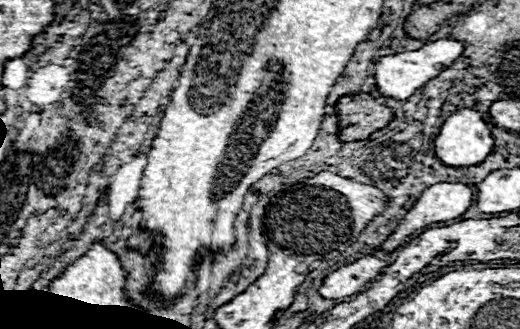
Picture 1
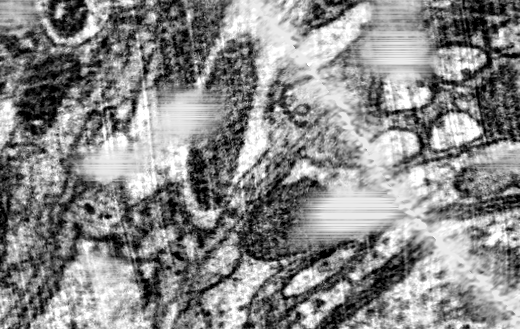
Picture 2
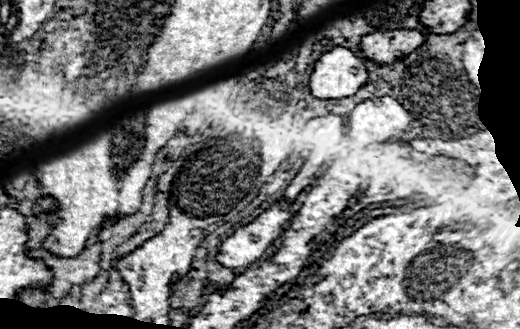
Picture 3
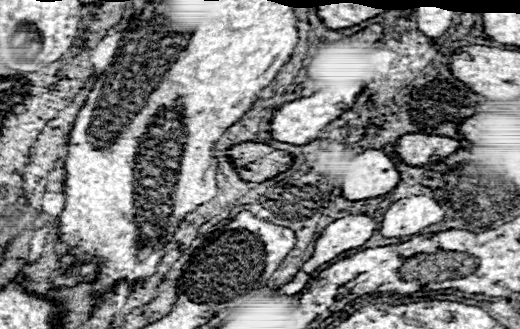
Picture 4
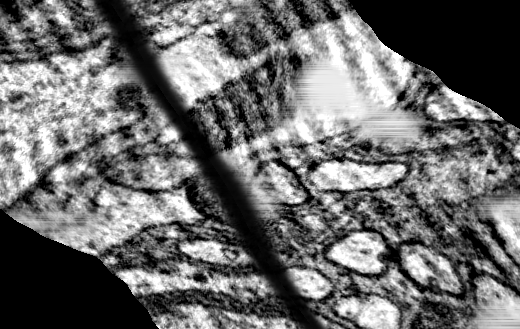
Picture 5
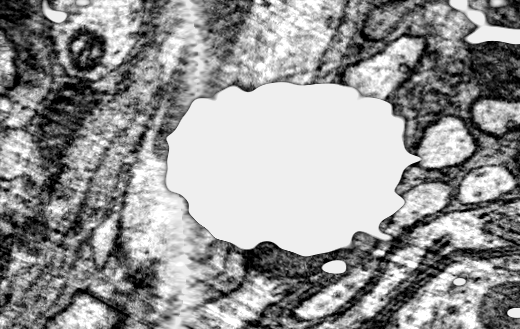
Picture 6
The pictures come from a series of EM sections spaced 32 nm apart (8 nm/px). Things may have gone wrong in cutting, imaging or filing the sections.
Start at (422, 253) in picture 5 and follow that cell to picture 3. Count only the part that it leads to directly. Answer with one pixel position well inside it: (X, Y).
(380, 47)

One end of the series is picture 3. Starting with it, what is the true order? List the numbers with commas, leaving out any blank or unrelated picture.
3, 1, 6, 4, 2, 5

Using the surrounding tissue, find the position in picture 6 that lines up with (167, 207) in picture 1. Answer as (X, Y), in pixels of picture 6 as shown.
(148, 266)

